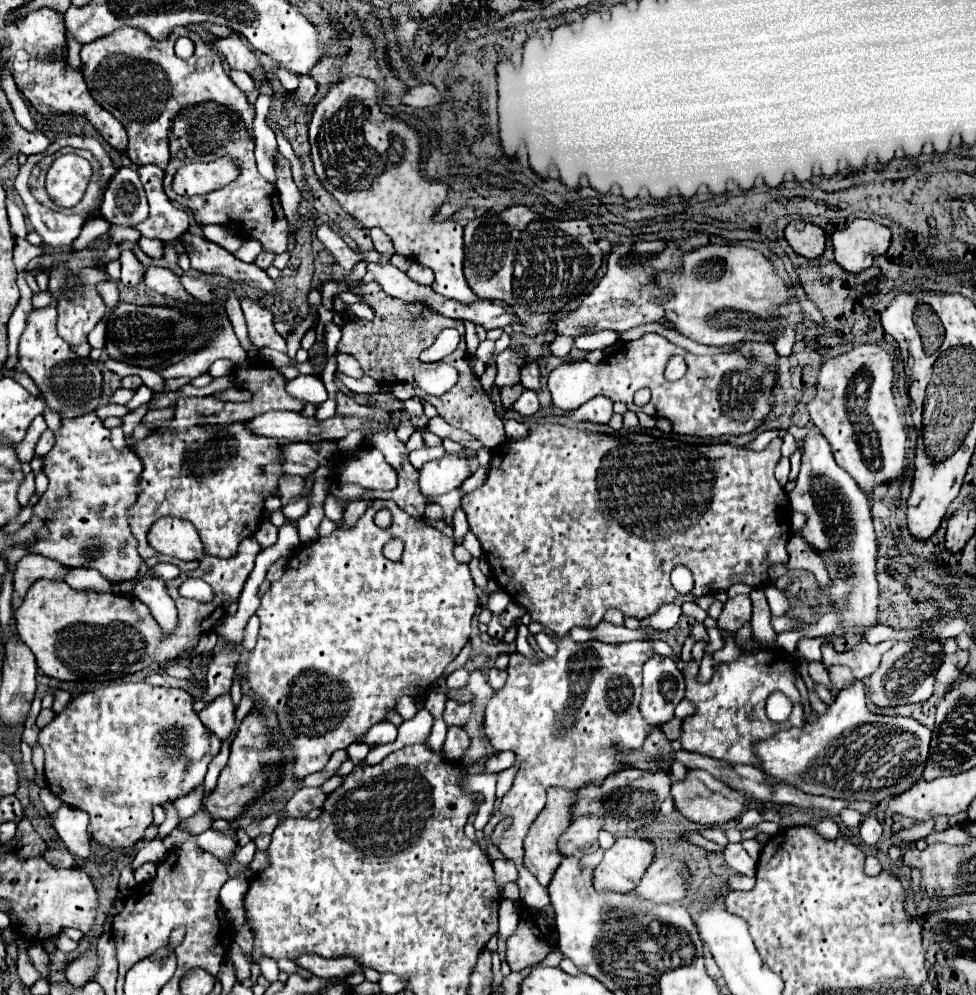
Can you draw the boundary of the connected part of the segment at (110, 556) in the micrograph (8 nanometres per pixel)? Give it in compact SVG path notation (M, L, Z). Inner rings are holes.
M88 412L88 416L76 416L76 420L62 420L62 426L54 432L54 436L56 444L44 456L42 466L50 484L40 502L34 506L34 516L48 516L48 504L52 504L52 500L60 498L60 504L56 504L56 512L52 512L52 520L48 520L50 536L36 540L36 544L28 544L28 552L52 558L68 568L94 568L112 584L134 580L142 558L136 550L136 538L130 532L126 512L136 502L138 476L142 472L140 458L130 448L116 450L110 442L110 430L104 428L102 420L94 412Z

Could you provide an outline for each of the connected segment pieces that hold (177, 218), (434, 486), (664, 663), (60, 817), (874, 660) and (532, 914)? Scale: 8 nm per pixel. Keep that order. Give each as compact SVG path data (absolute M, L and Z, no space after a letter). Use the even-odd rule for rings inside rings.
M152 164L138 168L140 180L144 184L148 204L150 204L150 216L146 222L138 224L136 228L142 232L144 238L156 238L156 240L174 240L182 232L186 232L186 212L172 206L168 196L162 190L162 178L164 172Z
M468 452L444 454L442 458L432 460L422 468L420 490L426 498L442 496L454 488L460 488L470 474Z
M654 656L644 664L644 694L640 712L652 724L674 718L674 708L684 698L684 676L670 658Z
M60 806L56 814L52 814L54 828L64 842L64 846L78 858L88 860L92 856L90 852L90 834L88 834L88 814L70 808L70 806Z
M864 640L858 646L858 650L846 652L846 654L834 654L835 651L831 647L822 644L822 664L825 668L832 665L848 666L856 678L866 678L866 676L870 676L874 672L874 668L880 664L882 655L890 650L894 643L894 640L886 640L872 646L872 644L868 644ZM829 652L832 652L832 656L829 656Z
M552 904L544 910L532 910L520 906L520 924L508 938L508 964L512 972L520 972L528 966L540 964L557 945L557 938L547 940L547 935L556 933Z

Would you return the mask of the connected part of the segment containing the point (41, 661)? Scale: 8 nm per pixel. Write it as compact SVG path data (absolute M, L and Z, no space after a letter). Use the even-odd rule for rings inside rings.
M246 538L238 546L236 558L212 558L204 556L200 566L192 572L182 572L178 578L166 583L167 590L178 608L178 628L174 634L164 636L154 616L148 612L148 606L134 596L118 596L114 592L96 594L96 592L80 592L72 590L66 582L58 580L36 580L26 596L24 604L14 612L18 636L22 642L34 652L38 668L48 676L62 682L108 682L118 680L128 674L140 672L154 662L168 662L178 658L182 652L190 652L196 648L198 638L202 634L202 624L214 614L218 622L224 618L228 606L238 600L244 582L254 568L254 558L260 552L260 544L256 538ZM186 578L200 578L214 588L212 602L198 602L190 598L182 598L178 588ZM76 624L92 624L104 626L106 630L78 630ZM118 624L126 624L128 628L112 628Z

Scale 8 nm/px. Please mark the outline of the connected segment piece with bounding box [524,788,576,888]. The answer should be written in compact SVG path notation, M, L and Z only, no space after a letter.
M548 788L548 802L546 808L540 812L540 816L532 822L532 828L528 830L528 836L524 840L524 864L526 868L540 880L540 884L546 888L552 880L554 870L560 866L564 856L558 850L560 836L568 830L568 824L572 822L572 800L576 800L576 792L564 790L564 788Z

